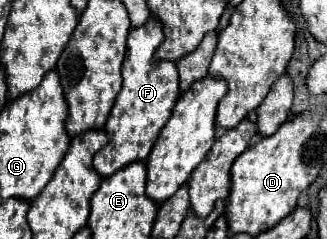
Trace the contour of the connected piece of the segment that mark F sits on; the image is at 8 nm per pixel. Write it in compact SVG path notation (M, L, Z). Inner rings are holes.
M154 17L148 19L142 27L136 27L128 33L128 51L122 67L122 91L110 111L110 117L104 125L108 133L108 145L94 155L94 167L102 177L120 171L132 161L146 161L162 127L172 113L176 99L180 95L180 77L172 61L156 61L154 53L164 41L162 23Z

